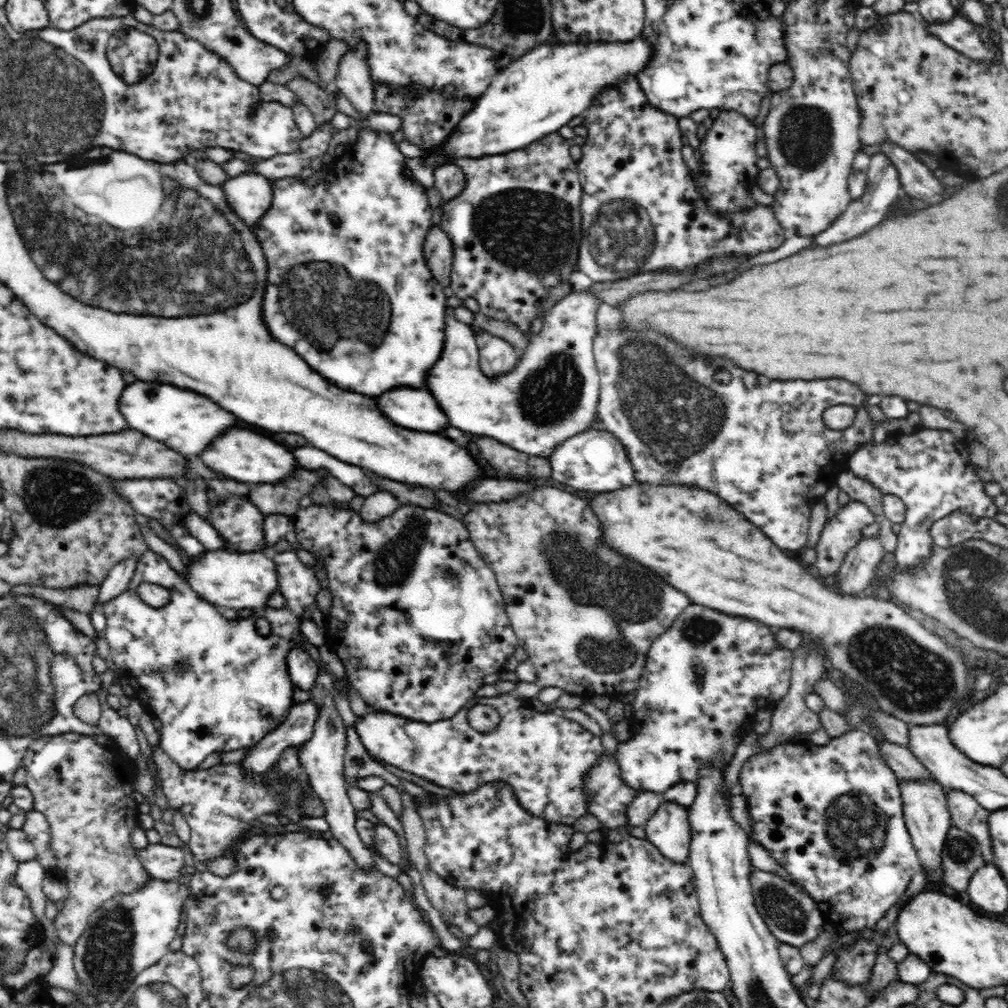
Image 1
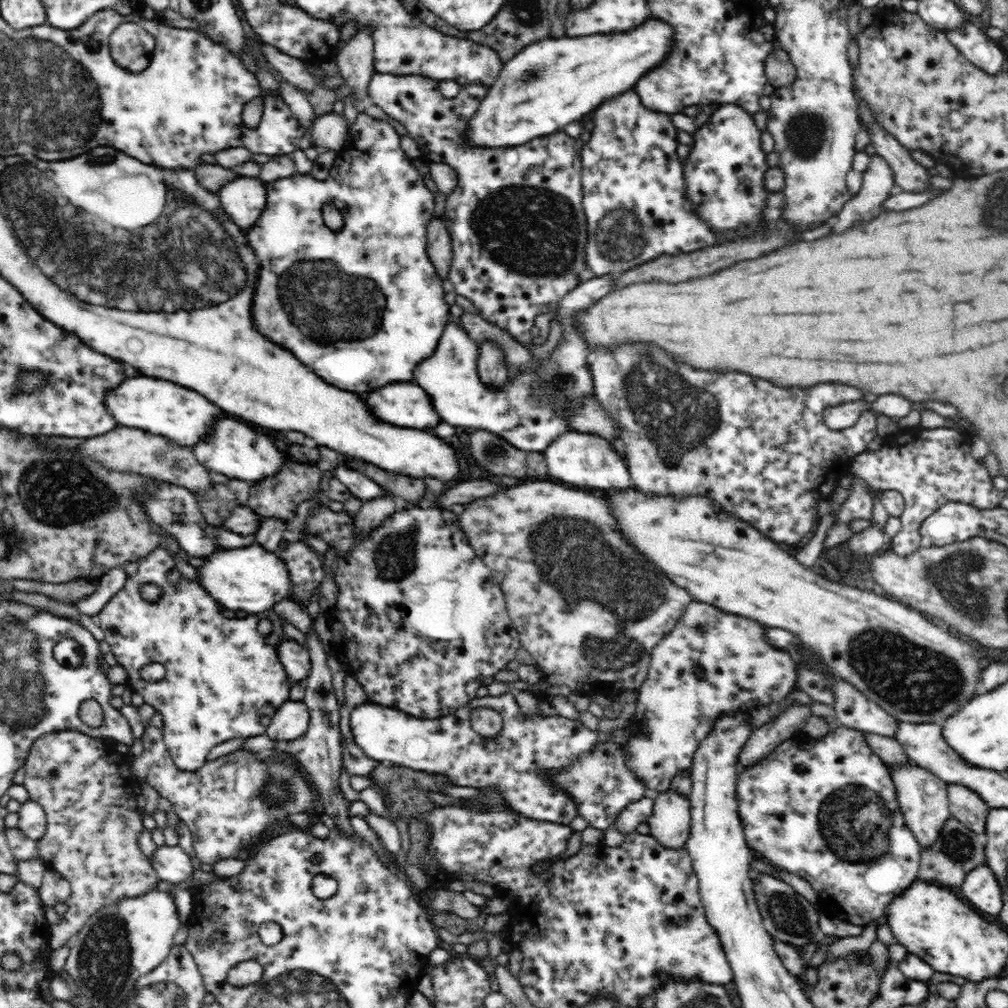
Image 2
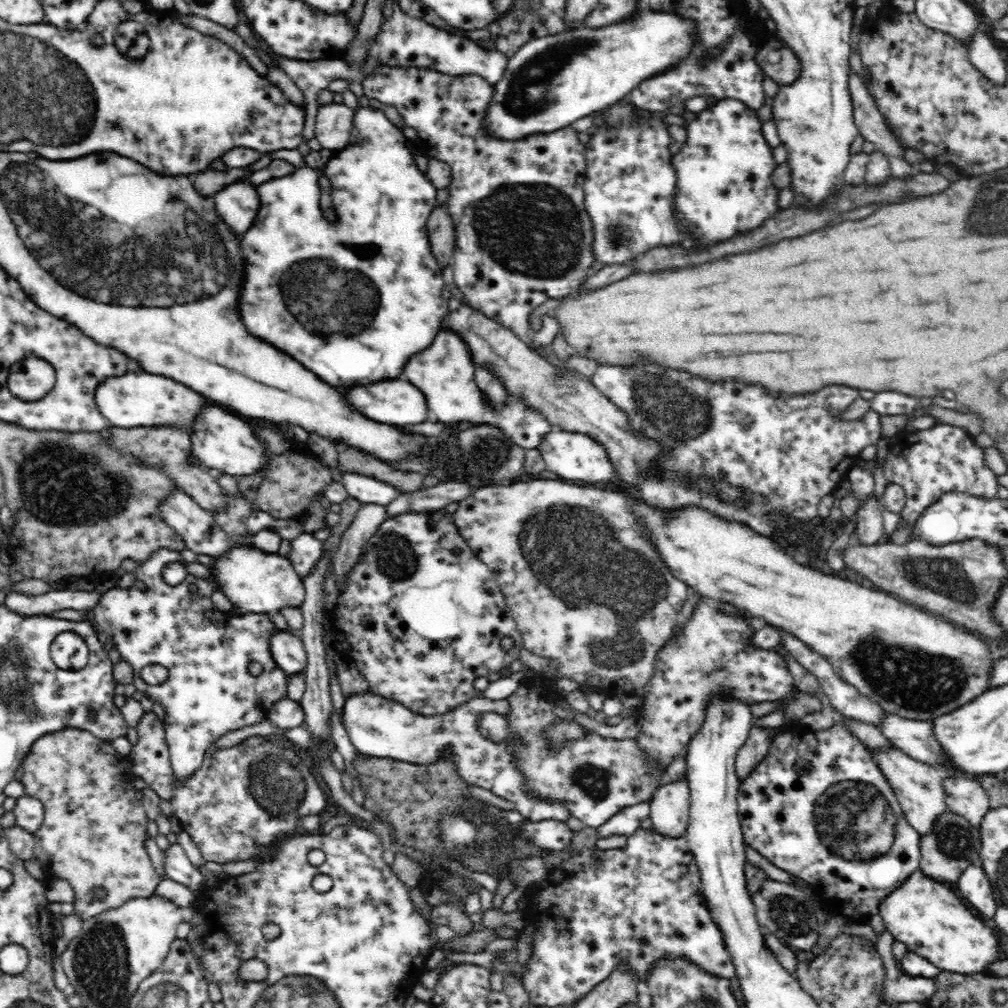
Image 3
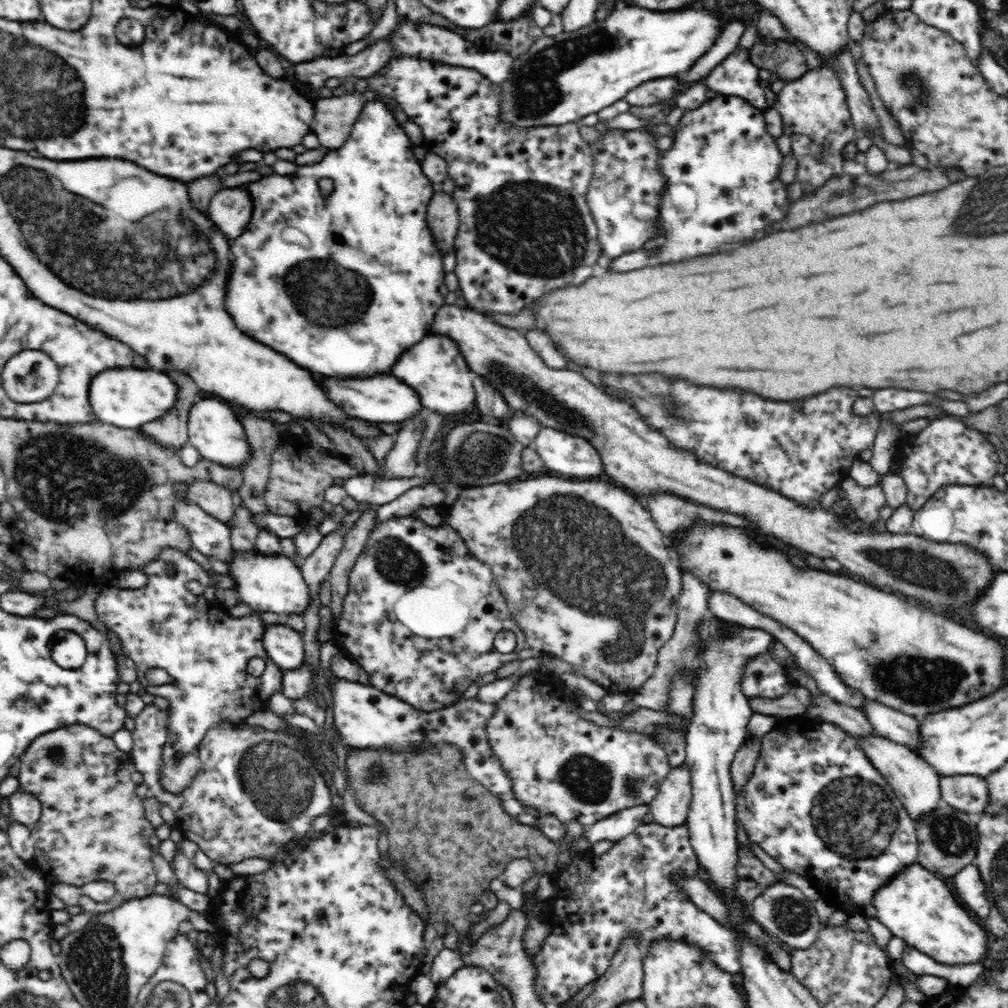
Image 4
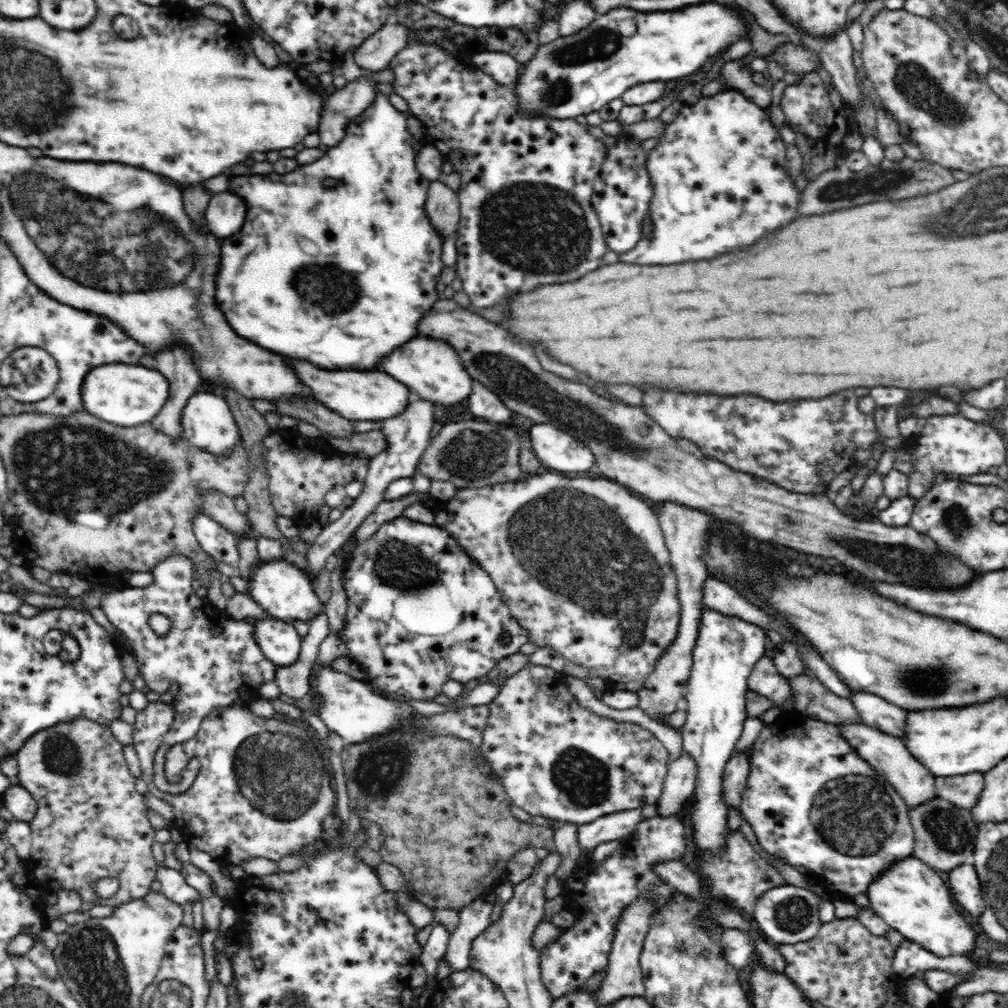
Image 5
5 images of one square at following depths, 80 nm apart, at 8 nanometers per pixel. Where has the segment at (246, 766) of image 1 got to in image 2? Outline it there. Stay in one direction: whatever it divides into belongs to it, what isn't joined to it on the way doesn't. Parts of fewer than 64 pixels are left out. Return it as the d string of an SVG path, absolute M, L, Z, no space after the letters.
M288 700L276 710L266 734L272 740L298 740L306 735L309 723L308 707L302 701Z

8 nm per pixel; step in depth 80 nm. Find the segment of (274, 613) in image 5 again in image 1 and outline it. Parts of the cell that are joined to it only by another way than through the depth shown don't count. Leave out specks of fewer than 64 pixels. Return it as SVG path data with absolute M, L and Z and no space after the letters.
M262 550L204 551L198 556L191 557L191 564L186 566L185 575L182 577L188 581L192 591L200 596L200 599L222 610L262 610L269 605L271 596L280 592L275 562L271 559L270 553Z

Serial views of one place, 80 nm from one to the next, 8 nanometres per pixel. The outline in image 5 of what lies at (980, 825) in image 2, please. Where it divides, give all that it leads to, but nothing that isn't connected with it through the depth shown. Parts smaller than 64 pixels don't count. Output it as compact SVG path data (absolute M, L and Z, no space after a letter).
M980 772L962 774L955 777L935 777L937 796L944 800L970 809L984 788L984 775Z

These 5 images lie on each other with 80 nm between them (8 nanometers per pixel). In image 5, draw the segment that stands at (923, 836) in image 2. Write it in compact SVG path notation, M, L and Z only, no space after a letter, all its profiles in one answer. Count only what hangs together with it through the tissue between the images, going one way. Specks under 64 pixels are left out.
M866 724L838 725L839 732L852 745L852 749L876 769L904 799L909 808L920 806L937 796L935 776L908 751L904 740L888 735Z

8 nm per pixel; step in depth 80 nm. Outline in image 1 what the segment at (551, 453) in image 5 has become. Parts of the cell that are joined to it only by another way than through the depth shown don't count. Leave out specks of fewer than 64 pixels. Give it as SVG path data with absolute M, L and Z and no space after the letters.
M602 427L591 428L566 438L558 448L552 450L548 458L552 467L552 478L560 484L570 486L570 490L574 488L584 492L612 492L630 486L635 481L632 461L624 445Z

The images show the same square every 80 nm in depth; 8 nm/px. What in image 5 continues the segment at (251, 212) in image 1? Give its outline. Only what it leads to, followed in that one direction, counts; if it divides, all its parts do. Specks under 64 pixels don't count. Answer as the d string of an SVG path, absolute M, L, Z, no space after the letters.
M219 192L211 195L204 221L210 233L226 238L240 230L245 215L246 205L238 194Z

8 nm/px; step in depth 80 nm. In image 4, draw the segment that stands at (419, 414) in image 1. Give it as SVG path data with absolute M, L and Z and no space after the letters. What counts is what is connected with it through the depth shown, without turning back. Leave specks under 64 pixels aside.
M372 376L366 380L360 378L348 378L348 380L334 380L334 378L324 378L322 380L324 390L328 392L328 398L336 402L348 416L362 418L362 421L368 423L380 422L404 422L414 418L420 410L420 396L416 390L412 390L408 384L400 382L394 376Z

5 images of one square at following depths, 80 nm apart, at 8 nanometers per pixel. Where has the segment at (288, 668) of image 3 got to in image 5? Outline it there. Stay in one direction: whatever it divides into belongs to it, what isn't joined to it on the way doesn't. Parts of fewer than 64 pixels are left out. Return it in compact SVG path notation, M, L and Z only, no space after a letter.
M276 618L252 620L256 643L265 658L278 667L291 666L300 657L302 637L290 622Z

